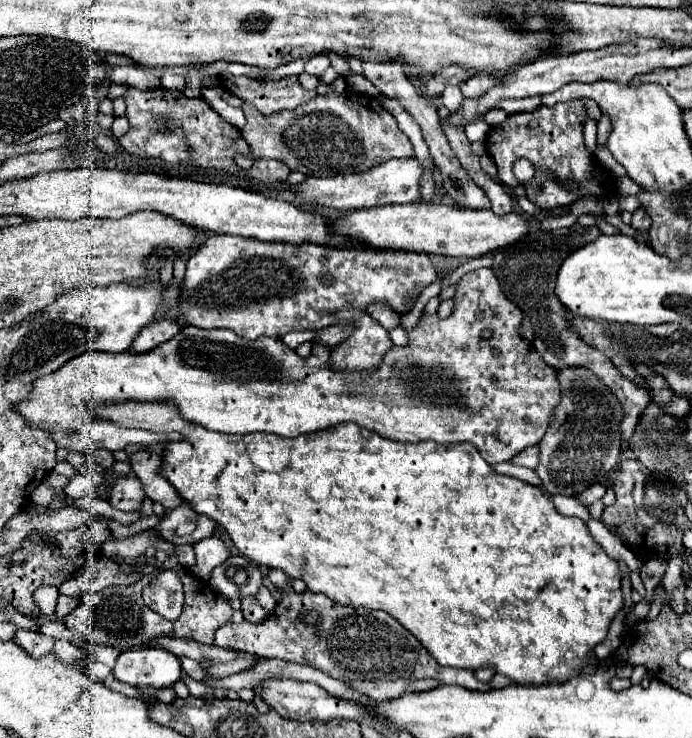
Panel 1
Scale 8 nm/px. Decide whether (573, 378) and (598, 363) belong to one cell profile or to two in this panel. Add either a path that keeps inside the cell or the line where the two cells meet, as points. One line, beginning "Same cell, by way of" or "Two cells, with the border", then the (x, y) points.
Two cells, with the border (559, 372), (568, 367), (583, 367), (593, 371), (594, 375), (603, 384), (606, 384), (610, 391), (613, 391), (613, 394), (622, 404), (624, 412)

